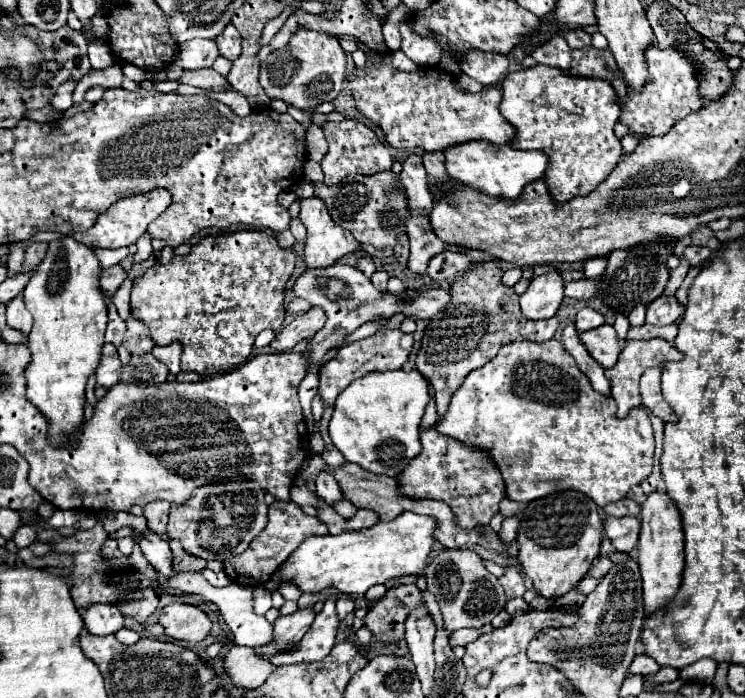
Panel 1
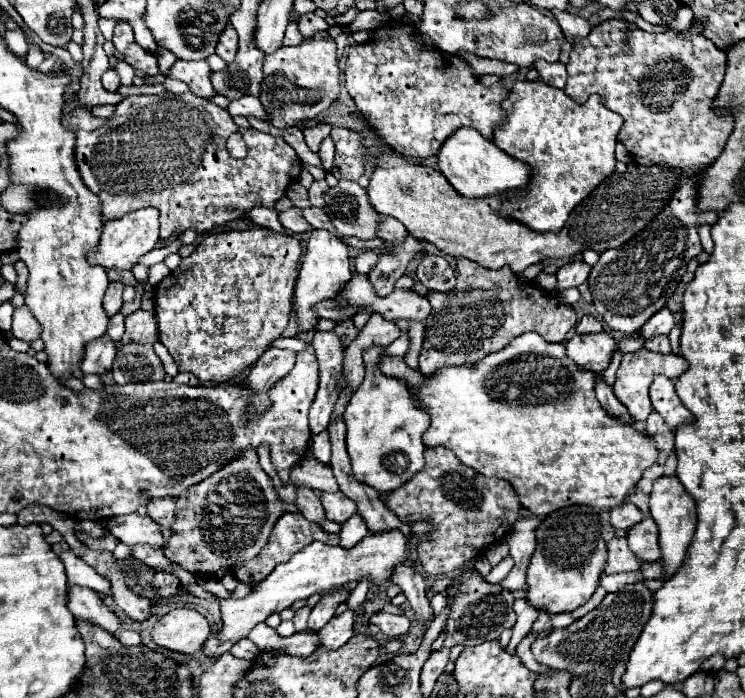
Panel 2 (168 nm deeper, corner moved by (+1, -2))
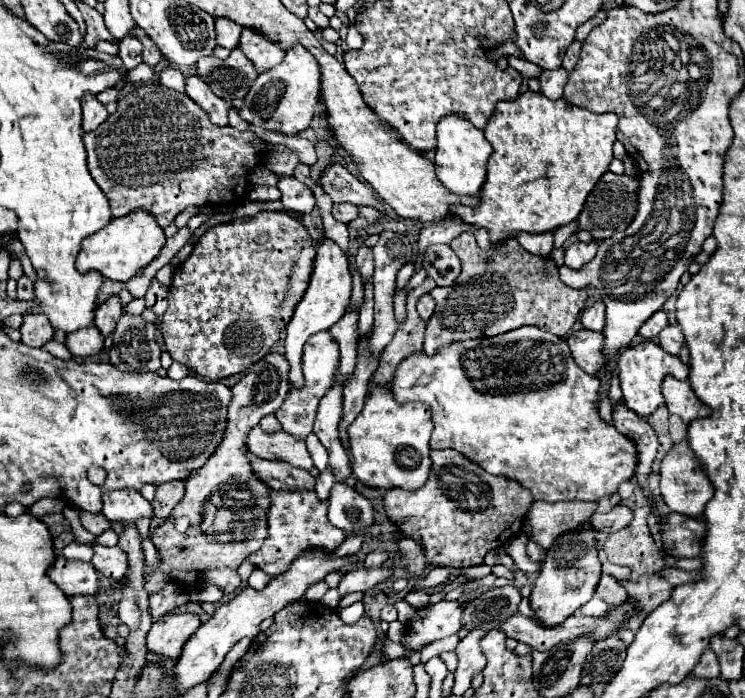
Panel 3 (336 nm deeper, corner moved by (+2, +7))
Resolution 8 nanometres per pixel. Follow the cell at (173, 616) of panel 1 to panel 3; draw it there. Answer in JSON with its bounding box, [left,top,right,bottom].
[148,611,200,659]

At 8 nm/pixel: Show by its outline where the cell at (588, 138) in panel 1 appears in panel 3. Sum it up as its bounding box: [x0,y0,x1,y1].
[450,91,618,245]

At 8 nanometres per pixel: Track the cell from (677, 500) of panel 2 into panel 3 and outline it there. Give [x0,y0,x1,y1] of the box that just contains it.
[660,441,714,519]

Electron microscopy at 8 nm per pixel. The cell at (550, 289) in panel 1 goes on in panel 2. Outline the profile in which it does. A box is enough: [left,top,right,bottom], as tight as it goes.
[551,260,591,296]

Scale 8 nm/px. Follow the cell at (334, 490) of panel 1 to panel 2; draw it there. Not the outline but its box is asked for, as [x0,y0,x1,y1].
[321,492,357,524]

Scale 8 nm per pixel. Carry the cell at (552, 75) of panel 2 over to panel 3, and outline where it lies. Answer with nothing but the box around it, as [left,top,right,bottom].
[538,67,568,99]

